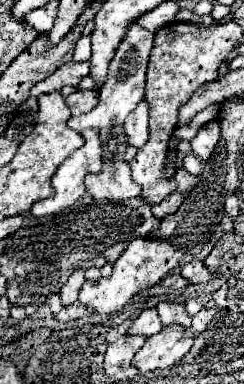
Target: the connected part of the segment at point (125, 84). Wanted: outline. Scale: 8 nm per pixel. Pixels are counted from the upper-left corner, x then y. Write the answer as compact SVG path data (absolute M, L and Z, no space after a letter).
M131 24L127 28L125 38L121 40L113 60L109 62L109 72L107 72L107 80L105 84L99 88L99 104L81 116L75 116L69 120L69 128L73 128L75 132L83 132L87 128L95 128L99 132L99 140L103 146L103 164L101 164L101 172L97 174L87 174L85 176L85 186L87 192L95 198L95 200L129 200L133 196L141 194L139 184L135 184L131 180L131 170L129 170L129 162L125 160L125 148L127 148L127 136L123 130L123 122L129 116L129 112L133 112L133 108L143 100L145 96L145 70L147 70L147 60L149 60L149 52L153 46L153 32L149 32L147 28L139 26L139 24Z

